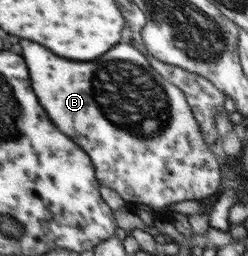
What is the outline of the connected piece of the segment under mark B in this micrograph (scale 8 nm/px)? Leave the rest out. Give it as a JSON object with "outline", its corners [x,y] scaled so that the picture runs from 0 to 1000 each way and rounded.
{"outline":[[[89,152],[81,184],[89,223],[121,270],[129,348],[161,410],[185,426],[218,488],[363,609],[403,723],[480,754],[524,820],[629,828],[677,813],[694,793],[810,781],[879,746],[887,629],[875,602],[839,582],[742,363],[621,273],[556,191],[516,168],[476,168],[387,238],[339,246],[250,230],[137,160]]]}

